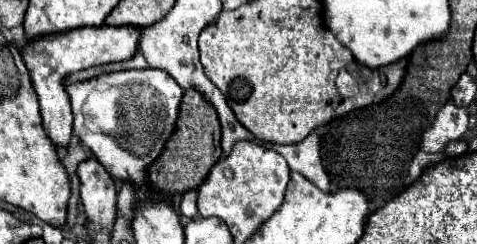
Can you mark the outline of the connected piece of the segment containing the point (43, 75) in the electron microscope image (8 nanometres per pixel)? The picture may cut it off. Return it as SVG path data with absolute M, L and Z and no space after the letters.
M78 27L72 31L52 33L52 35L40 35L36 39L26 41L26 45L20 49L20 55L30 71L34 91L40 99L40 113L44 119L44 129L48 137L58 147L66 147L72 135L72 109L70 99L64 89L64 79L80 69L88 69L94 65L114 63L130 59L136 53L136 45L140 41L140 31L134 27Z

